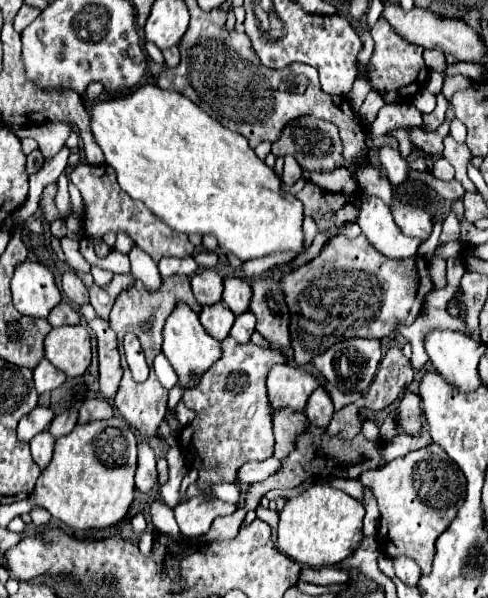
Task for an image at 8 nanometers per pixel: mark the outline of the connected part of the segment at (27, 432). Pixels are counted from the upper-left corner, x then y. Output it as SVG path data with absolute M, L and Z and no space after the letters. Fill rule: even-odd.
M37 406L31 414L23 416L19 420L19 426L17 426L17 436L19 436L19 442L27 444L31 442L31 438L43 430L47 430L47 426L51 424L53 420L53 412L49 408L41 408Z

